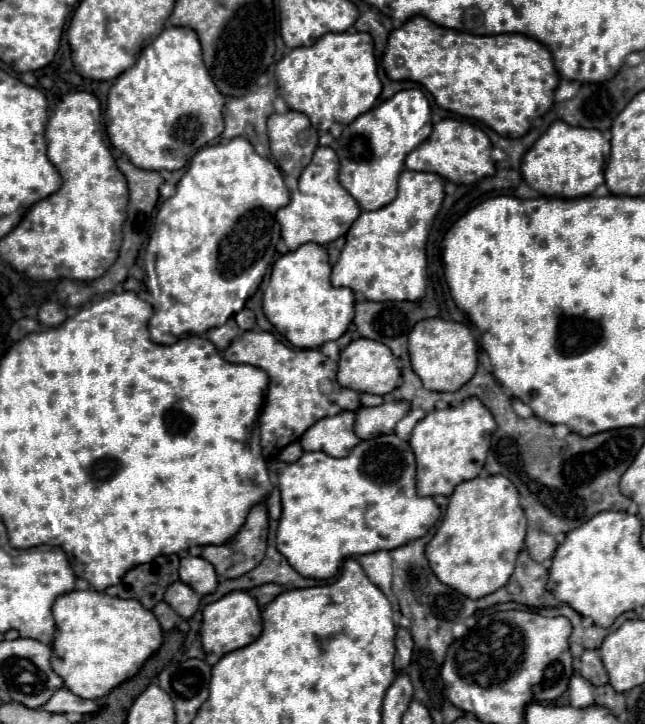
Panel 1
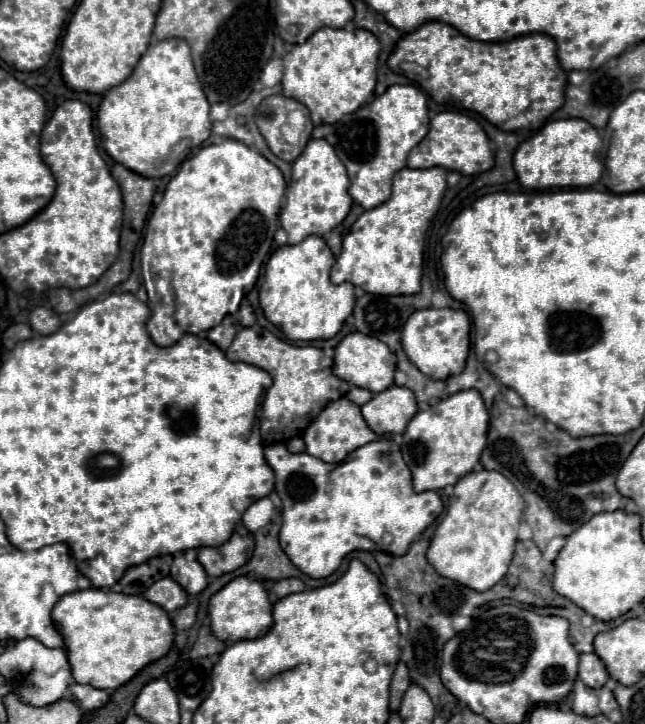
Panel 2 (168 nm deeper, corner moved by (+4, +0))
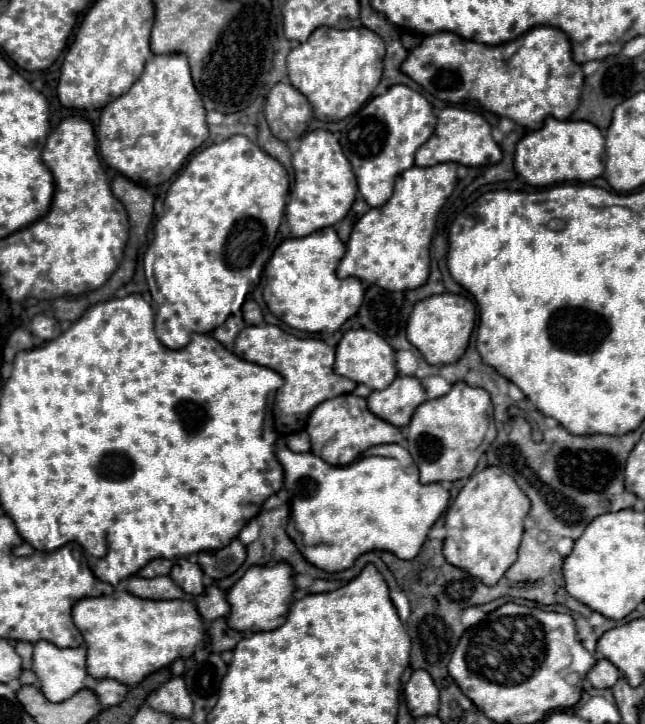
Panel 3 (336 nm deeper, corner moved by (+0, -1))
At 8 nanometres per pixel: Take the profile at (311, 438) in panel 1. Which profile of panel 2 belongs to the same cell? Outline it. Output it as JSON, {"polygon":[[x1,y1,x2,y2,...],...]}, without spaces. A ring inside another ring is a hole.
{"polygon":[[346,396,330,402,306,428,304,432,304,442,306,442,306,452,324,460,324,462,342,462,350,452,354,452,356,448,374,442,378,438,378,434,374,434,368,424,364,422,362,414,360,414,360,406,350,402]]}

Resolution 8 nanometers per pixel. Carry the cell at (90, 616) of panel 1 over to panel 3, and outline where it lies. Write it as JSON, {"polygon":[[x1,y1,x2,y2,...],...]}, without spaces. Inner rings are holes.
{"polygon":[[128,591,112,595,84,597,74,603,72,619,86,643,86,667,94,679,116,679,138,685,146,675,170,665,178,657,190,657,198,645,206,643,202,617,194,601,152,601]]}

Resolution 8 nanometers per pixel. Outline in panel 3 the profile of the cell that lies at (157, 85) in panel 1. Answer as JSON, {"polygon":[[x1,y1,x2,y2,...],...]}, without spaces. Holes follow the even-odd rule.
{"polygon":[[154,55,132,89,110,101,100,115,98,143,102,159,142,187,166,183,188,155,208,139,204,103,192,83,186,55]]}

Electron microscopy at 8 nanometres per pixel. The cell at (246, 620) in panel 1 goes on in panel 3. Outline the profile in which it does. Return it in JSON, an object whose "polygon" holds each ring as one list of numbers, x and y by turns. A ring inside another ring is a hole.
{"polygon":[[276,563,272,567,258,567,258,565,250,567,228,591,228,603,230,603,228,627,242,633,278,629,286,621,288,607,292,603,292,593,294,593,294,583,292,583,290,565]]}

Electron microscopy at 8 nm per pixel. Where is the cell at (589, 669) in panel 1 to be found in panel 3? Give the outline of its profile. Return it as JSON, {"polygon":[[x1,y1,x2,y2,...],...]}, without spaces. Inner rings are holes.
{"polygon":[[598,659,594,663,594,667,588,671,586,679,592,683,592,687,606,689,618,681,618,675,620,675,620,671,608,659]]}

